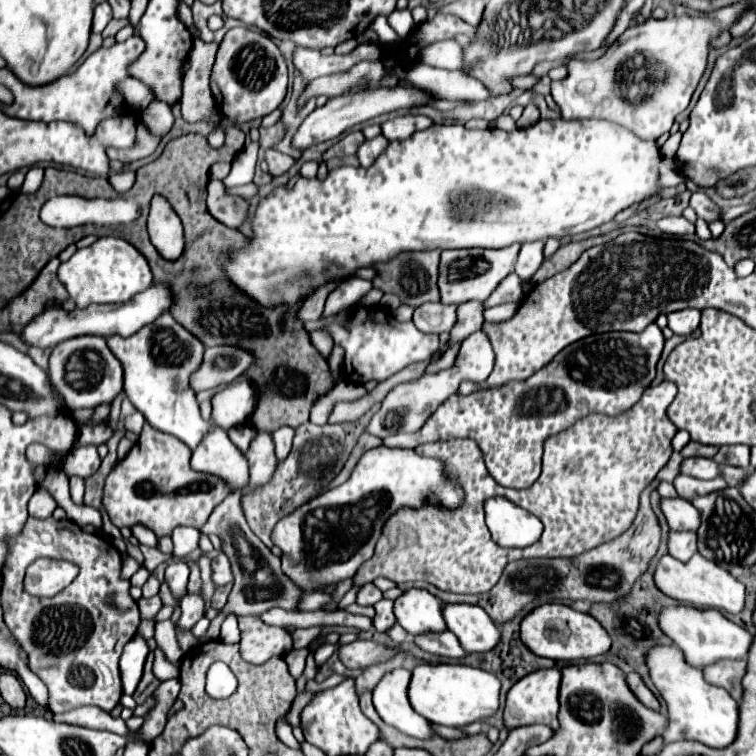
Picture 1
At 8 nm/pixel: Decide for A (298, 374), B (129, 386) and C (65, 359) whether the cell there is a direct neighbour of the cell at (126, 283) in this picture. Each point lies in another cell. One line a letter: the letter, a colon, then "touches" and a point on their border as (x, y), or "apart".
A: touches (137, 248)
B: apart
C: apart

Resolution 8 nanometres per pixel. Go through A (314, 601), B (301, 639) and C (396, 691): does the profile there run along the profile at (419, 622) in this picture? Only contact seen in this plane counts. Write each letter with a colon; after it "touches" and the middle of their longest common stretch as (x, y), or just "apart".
A: apart
B: apart
C: apart

